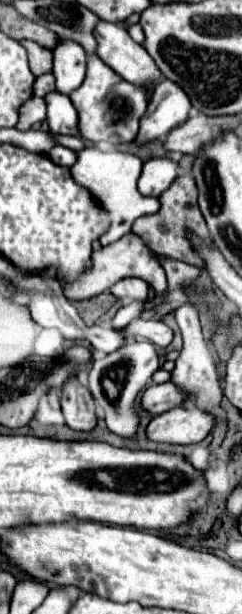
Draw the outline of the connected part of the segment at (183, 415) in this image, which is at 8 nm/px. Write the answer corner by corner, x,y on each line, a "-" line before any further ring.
171,409
155,415
147,427
147,437
151,441
191,445
203,441
215,427
215,417
203,409

